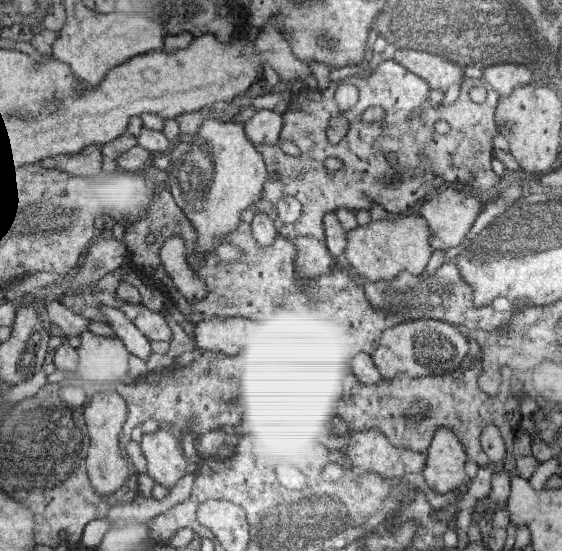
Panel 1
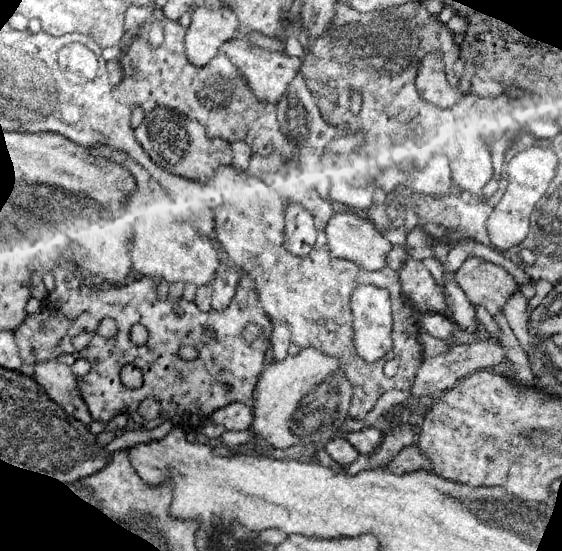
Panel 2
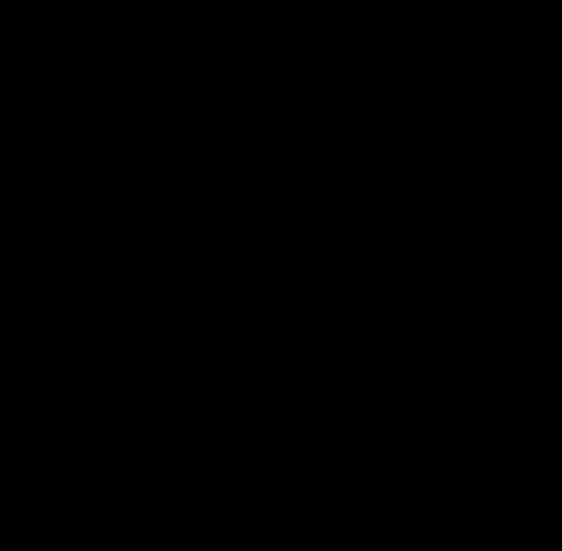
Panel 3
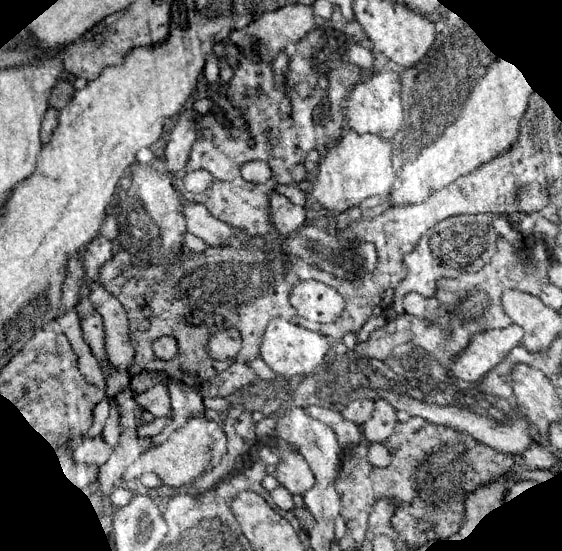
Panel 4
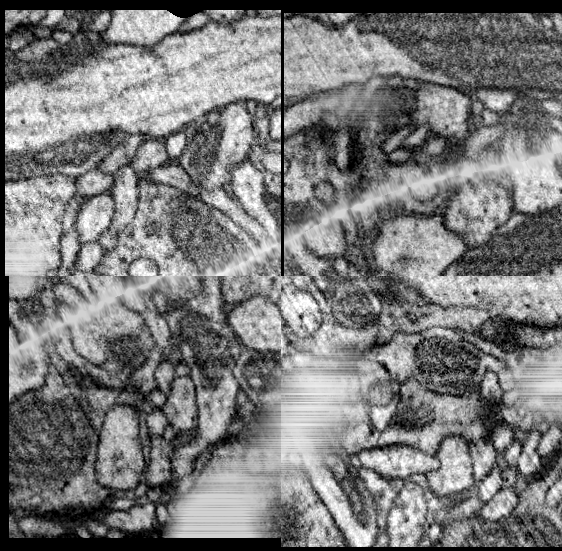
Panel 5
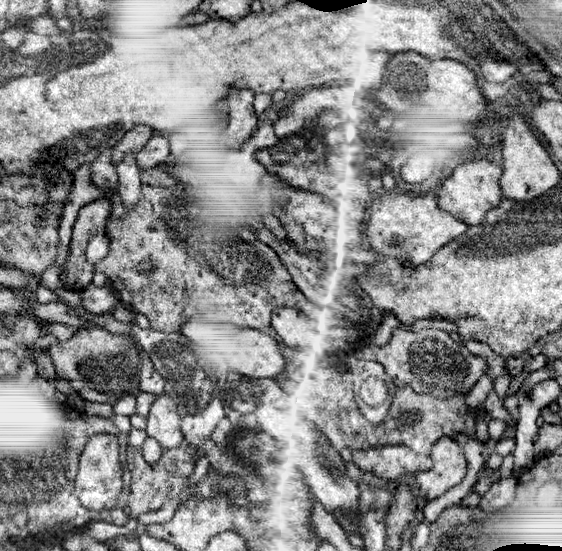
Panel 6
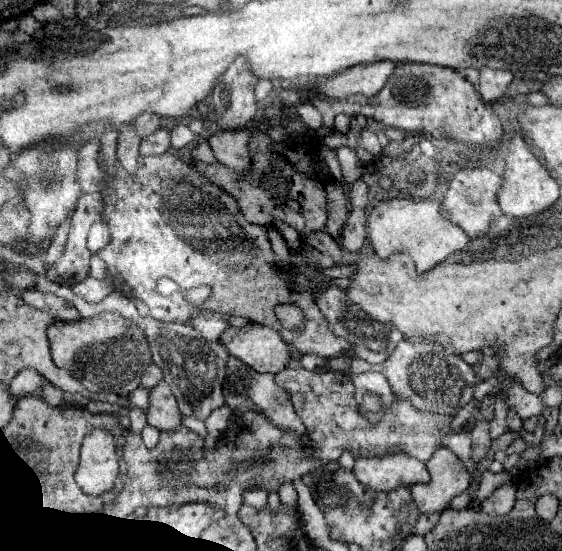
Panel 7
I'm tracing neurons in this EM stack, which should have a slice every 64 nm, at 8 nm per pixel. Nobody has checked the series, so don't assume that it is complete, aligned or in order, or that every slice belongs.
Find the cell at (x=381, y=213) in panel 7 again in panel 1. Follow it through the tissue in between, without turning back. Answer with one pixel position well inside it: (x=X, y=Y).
(x=382, y=249)

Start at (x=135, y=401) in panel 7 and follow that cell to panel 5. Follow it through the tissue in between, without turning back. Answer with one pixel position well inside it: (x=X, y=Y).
(x=166, y=373)

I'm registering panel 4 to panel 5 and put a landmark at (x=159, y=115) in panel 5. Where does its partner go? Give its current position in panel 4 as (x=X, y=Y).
(x=79, y=218)

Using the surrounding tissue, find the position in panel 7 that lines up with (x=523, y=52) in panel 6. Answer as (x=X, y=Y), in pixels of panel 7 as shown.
(x=522, y=61)

